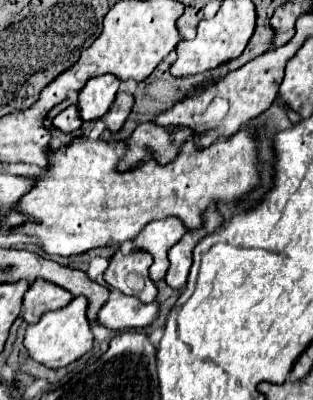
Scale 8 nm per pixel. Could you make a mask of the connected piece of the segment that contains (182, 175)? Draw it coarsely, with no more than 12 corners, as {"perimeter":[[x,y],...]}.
{"perimeter":[[238,130],[118,174],[124,142],[76,138],[20,200],[18,232],[74,256],[258,184]]}

